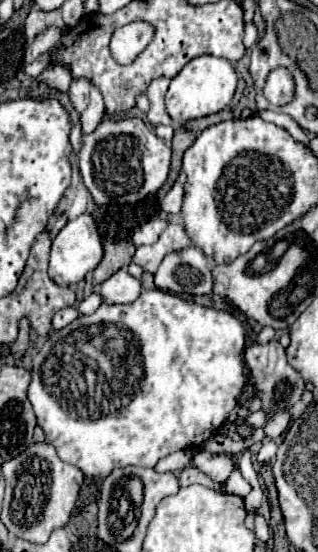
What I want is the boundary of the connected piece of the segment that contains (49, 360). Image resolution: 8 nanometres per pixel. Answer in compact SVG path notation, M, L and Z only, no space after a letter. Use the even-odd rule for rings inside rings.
M143 290L141 296L131 304L101 304L95 314L91 316L79 316L69 326L51 332L39 354L33 358L33 380L29 386L29 400L35 408L37 424L45 432L45 440L49 440L61 460L77 466L85 476L97 476L105 478L113 468L125 468L125 466L149 466L153 468L163 456L169 456L177 450L191 450L199 448L205 440L209 440L213 434L219 432L223 422L229 418L231 410L237 406L237 398L245 386L245 328L233 314L225 310L215 310L207 306L199 306L191 300L183 300L175 294L163 292L163 290Z

